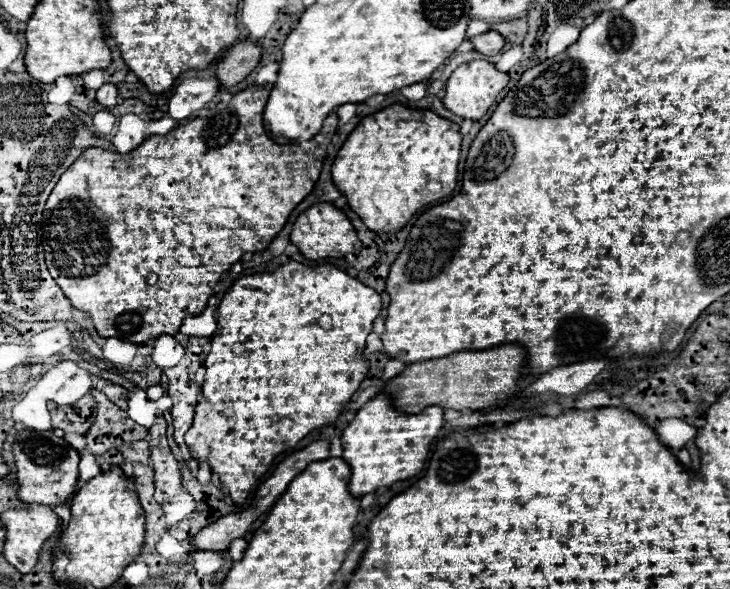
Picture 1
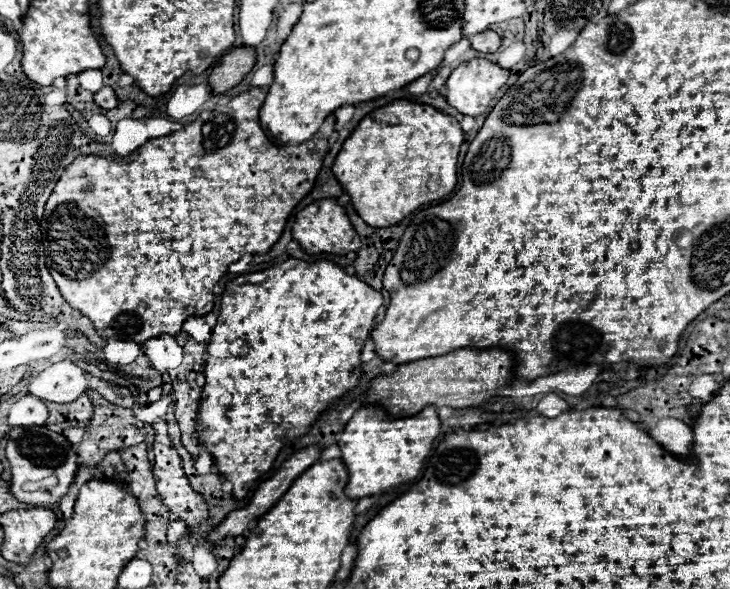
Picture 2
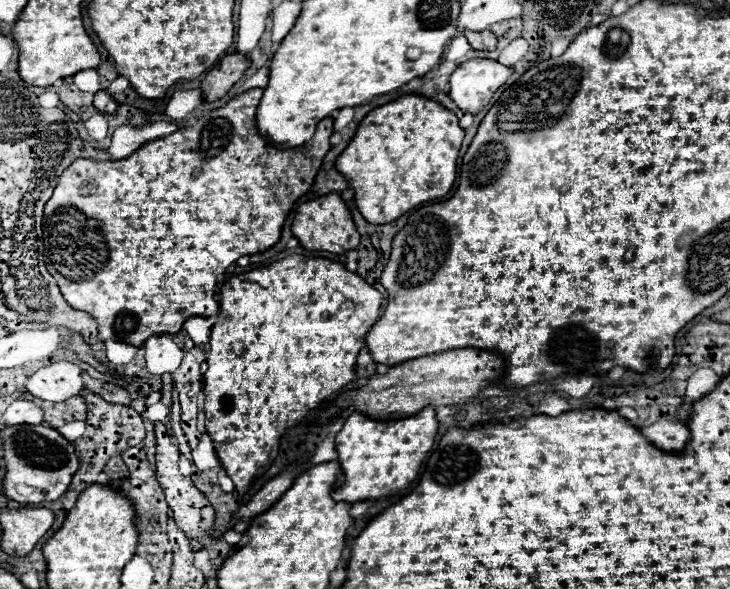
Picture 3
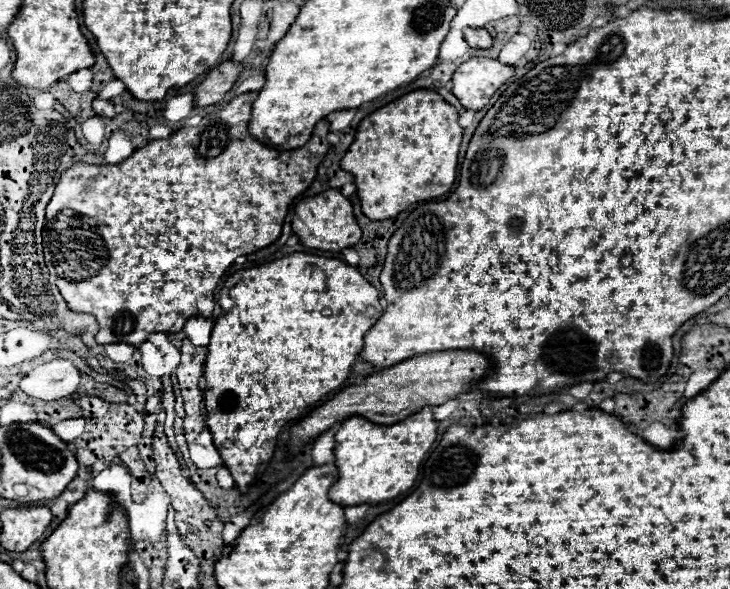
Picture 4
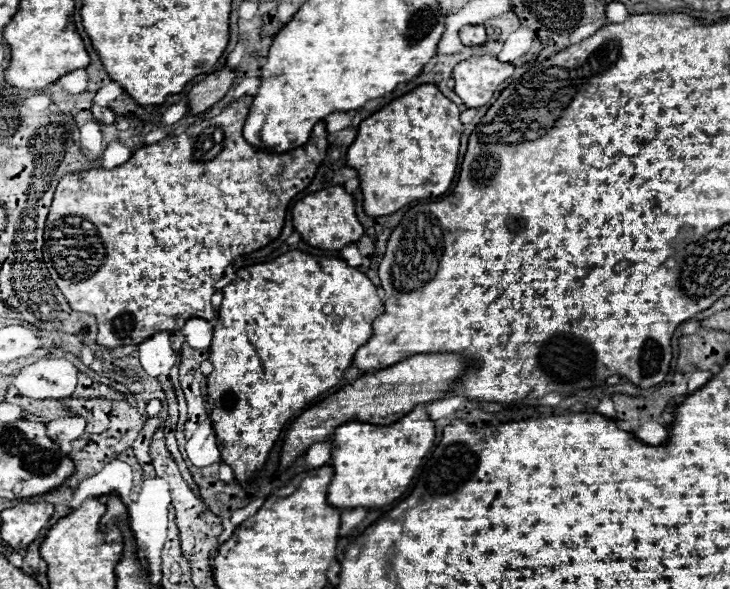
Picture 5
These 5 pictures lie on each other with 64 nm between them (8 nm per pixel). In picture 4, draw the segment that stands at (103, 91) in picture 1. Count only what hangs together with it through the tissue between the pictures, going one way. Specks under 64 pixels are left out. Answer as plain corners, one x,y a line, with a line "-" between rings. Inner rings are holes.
96,98
96,100
92,102
92,108
94,108
94,112
96,112
98,116
102,116
102,118
114,118
114,116
116,116
116,108
114,108
114,104
112,104
110,100
100,100
100,98

